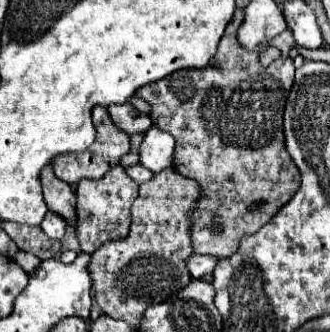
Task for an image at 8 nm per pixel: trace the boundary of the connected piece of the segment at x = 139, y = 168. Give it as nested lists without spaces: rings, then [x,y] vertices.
[[[136,164],[136,166],[130,166],[130,168],[126,168],[126,174],[136,182],[136,184],[142,184],[142,182],[148,182],[154,174],[148,170],[148,168],[144,168],[142,164]]]

